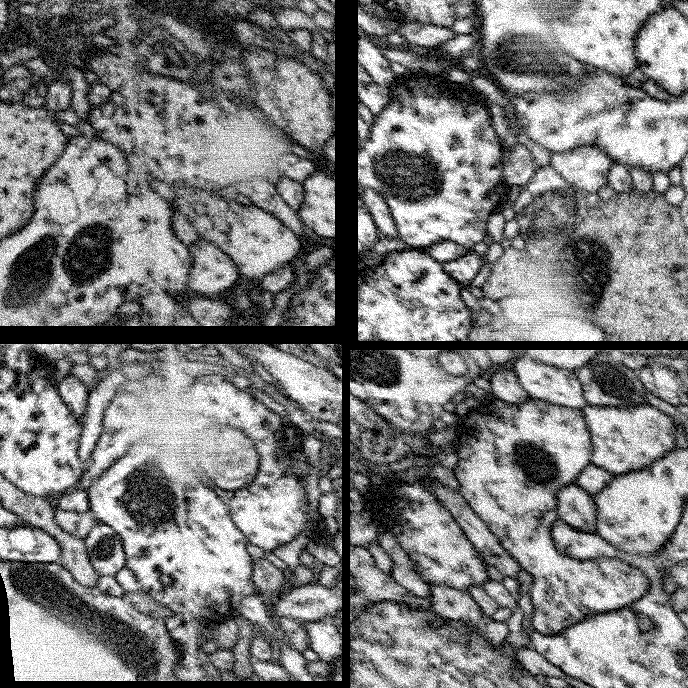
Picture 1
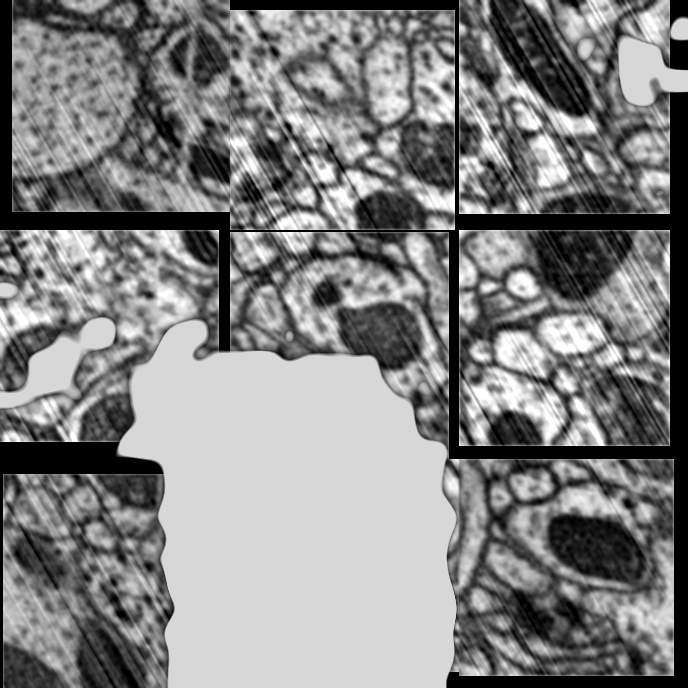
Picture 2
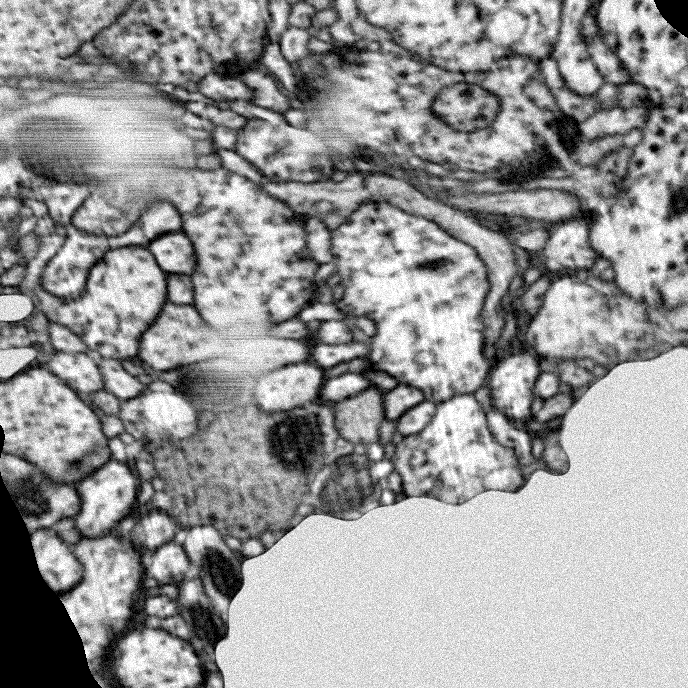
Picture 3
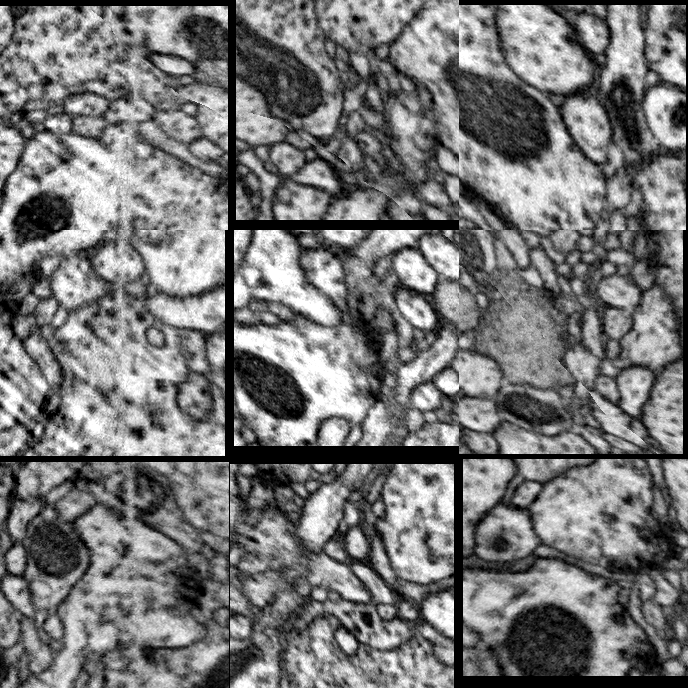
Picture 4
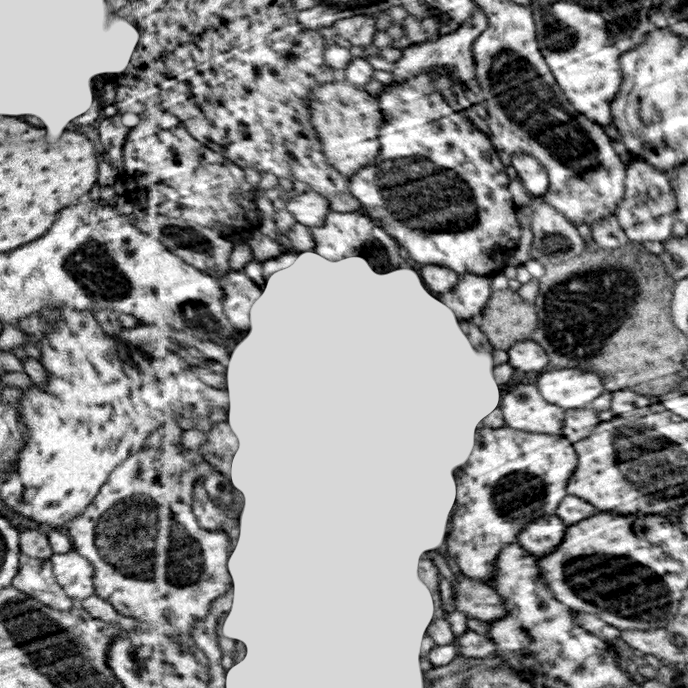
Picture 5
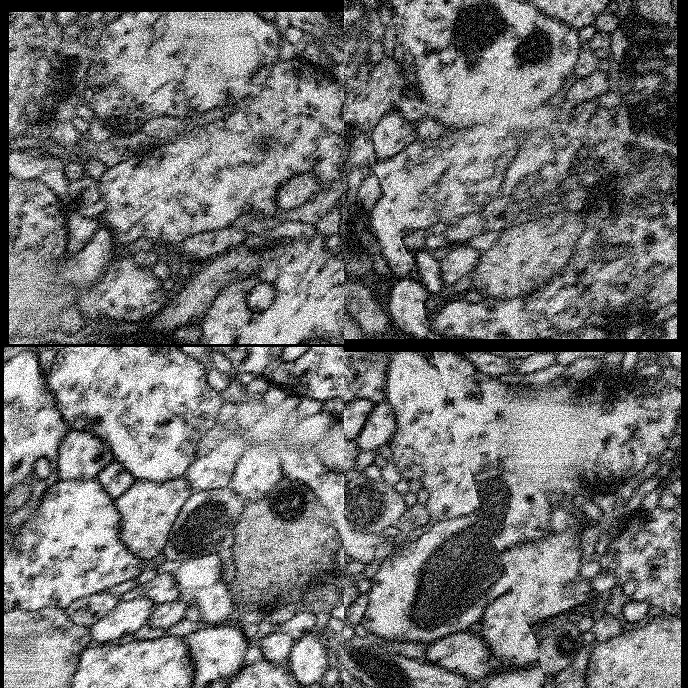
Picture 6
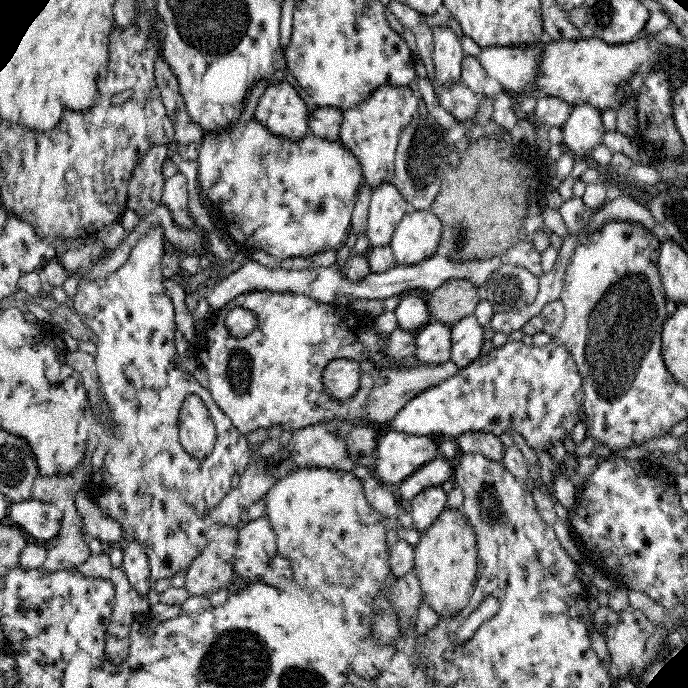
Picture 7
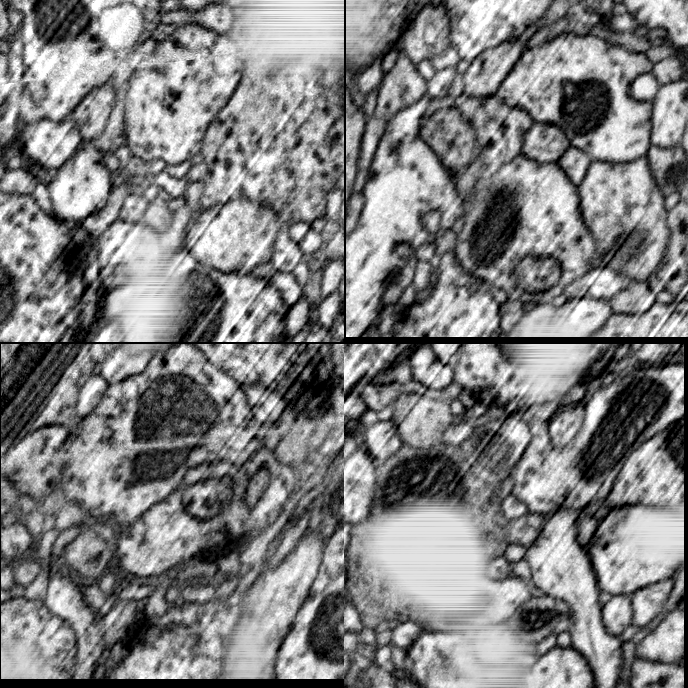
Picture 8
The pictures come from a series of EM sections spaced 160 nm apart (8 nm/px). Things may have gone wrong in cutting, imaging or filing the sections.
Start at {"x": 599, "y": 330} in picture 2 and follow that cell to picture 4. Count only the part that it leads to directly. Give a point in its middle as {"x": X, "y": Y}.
{"x": 482, "y": 377}

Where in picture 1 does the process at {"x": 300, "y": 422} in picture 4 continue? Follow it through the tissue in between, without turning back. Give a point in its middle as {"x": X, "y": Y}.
{"x": 389, "y": 330}

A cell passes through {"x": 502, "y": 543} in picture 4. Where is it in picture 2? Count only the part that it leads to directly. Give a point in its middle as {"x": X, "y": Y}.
{"x": 530, "y": 485}

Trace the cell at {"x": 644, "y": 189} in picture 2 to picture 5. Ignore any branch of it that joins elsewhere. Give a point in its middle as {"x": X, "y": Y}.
{"x": 684, "y": 259}

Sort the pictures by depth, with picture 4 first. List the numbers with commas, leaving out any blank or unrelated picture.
4, 7, 6, 3, 1, 8, 5, 2

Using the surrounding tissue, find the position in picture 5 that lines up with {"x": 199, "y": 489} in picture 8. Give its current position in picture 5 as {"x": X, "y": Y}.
{"x": 212, "y": 516}

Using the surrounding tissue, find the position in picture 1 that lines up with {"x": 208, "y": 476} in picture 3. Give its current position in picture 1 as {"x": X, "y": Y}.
{"x": 666, "y": 287}

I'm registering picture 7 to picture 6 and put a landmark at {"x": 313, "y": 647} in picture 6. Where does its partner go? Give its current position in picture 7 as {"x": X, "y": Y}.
{"x": 589, "y": 135}

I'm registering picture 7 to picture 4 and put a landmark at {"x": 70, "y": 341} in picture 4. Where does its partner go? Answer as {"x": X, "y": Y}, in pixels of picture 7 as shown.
{"x": 167, "y": 568}

